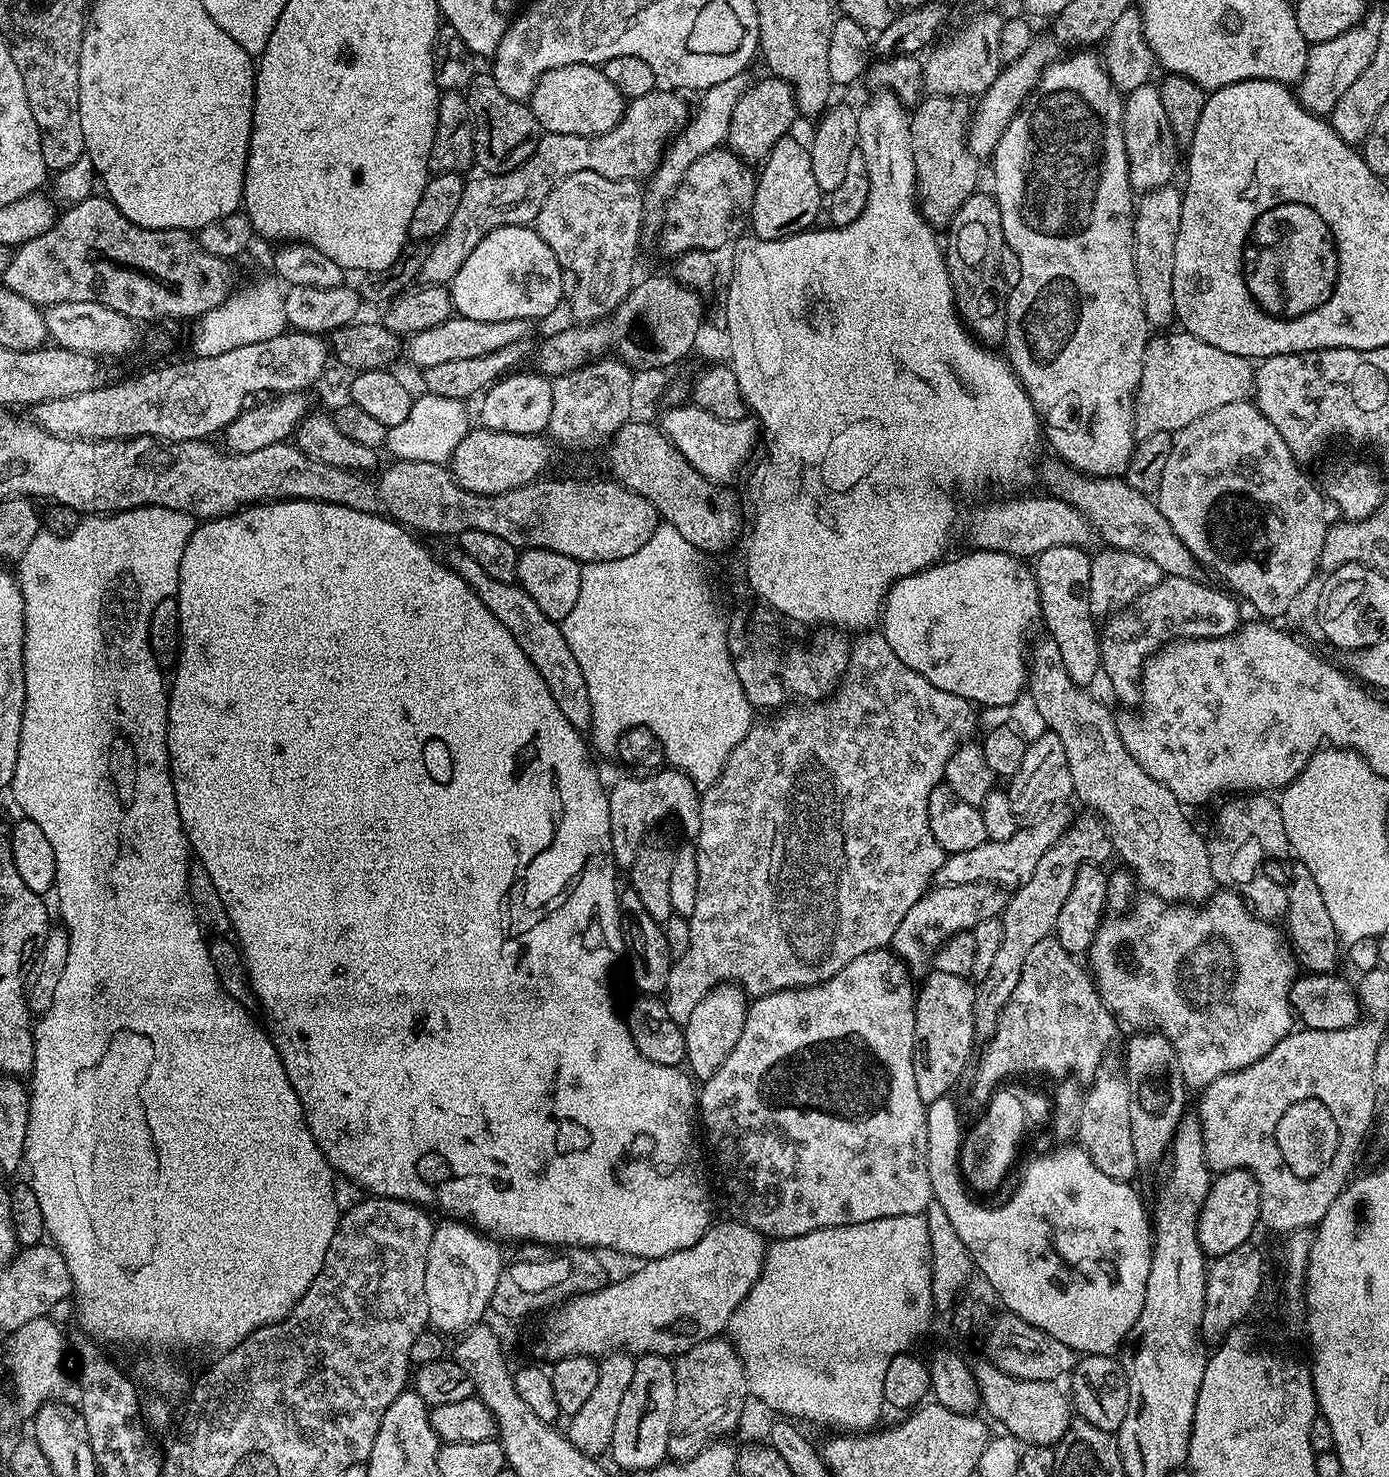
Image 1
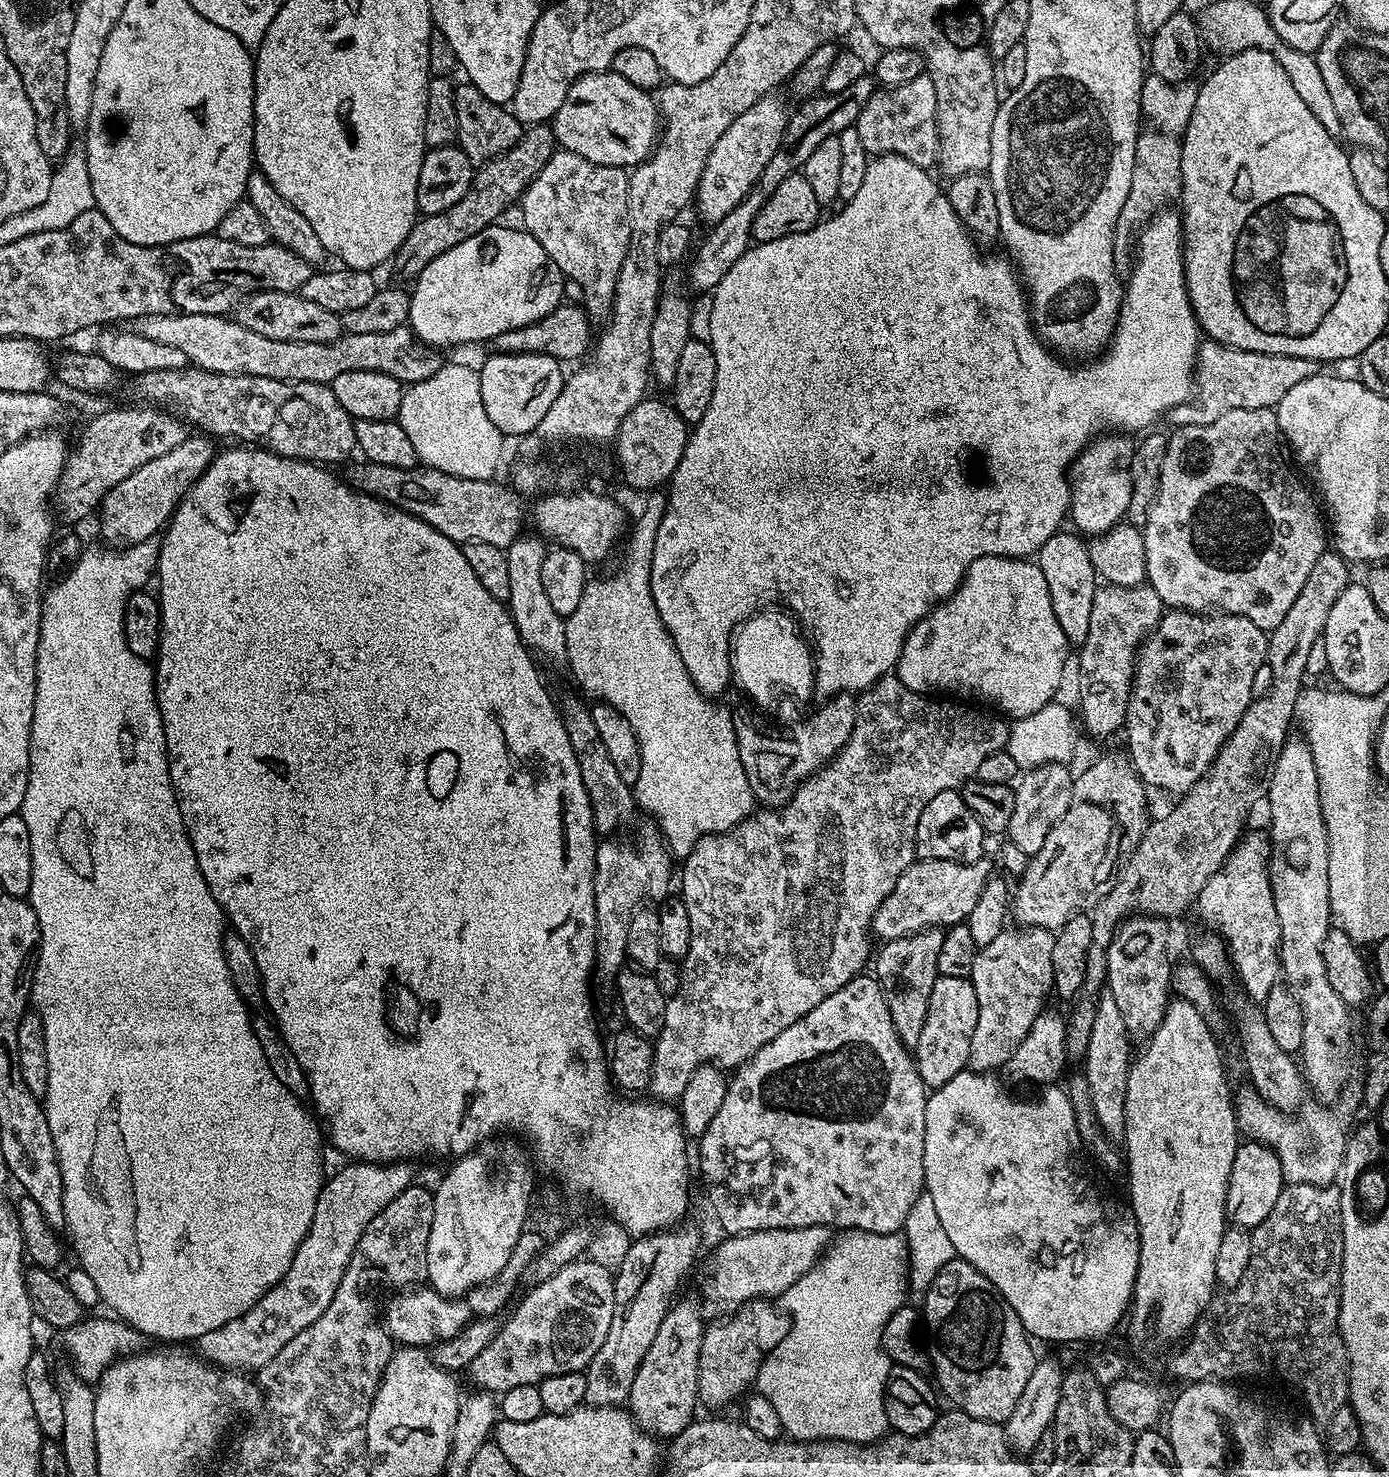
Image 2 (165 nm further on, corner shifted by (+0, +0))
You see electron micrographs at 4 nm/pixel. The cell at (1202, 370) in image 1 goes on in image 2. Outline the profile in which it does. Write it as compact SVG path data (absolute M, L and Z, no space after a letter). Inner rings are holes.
M1205 339L1196 352L1194 399L1171 408L1166 416L1173 420L1173 425L1179 426L1214 422L1214 418L1222 418L1222 414L1235 408L1275 409L1292 387L1298 386L1298 382L1307 376L1317 375L1317 372L1318 364L1314 360L1297 356L1271 356L1265 352L1232 348L1229 344Z

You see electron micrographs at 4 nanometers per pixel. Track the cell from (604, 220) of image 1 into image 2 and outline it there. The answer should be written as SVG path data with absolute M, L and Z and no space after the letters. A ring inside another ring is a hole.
M557 150L548 159L544 169L533 178L531 186L524 191L518 204L518 209L520 208L521 214L524 215L524 231L538 238L538 242L542 242L542 250L550 254L561 274L582 284L582 307L592 318L607 317L612 310L618 270L622 270L622 262L628 249L627 193L628 172L625 169L602 166L573 152Z

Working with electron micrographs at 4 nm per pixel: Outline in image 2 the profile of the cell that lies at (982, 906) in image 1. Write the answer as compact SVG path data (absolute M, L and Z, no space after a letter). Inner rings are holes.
M937 926L924 928L921 932L912 932L897 940L889 940L883 945L880 953L875 953L876 969L874 975L880 981L880 989L884 991L884 997L890 1010L890 1018L894 1022L894 1030L898 1030L898 1038L914 1050L918 1046L918 1037L922 1034L922 1022L926 1022L926 1010L930 1006L930 990L934 990L934 982L937 978L936 963L938 962L938 950L942 950L942 938L945 929Z

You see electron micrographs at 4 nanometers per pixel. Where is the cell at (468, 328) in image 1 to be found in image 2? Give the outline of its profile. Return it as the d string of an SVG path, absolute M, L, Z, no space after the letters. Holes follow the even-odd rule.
M171 312L134 316L130 328L142 334L142 338L151 338L182 350L189 365L207 372L235 376L261 376L331 385L332 380L338 378L338 374L346 374L346 370L374 370L390 374L390 378L399 380L401 385L411 386L430 378L430 374L446 363L445 357L440 357L443 355L435 347L417 339L408 326L366 334L350 332L342 334L334 342L278 342L274 338L262 338L262 334L254 334L254 330L246 330L246 326L236 323L227 315Z

